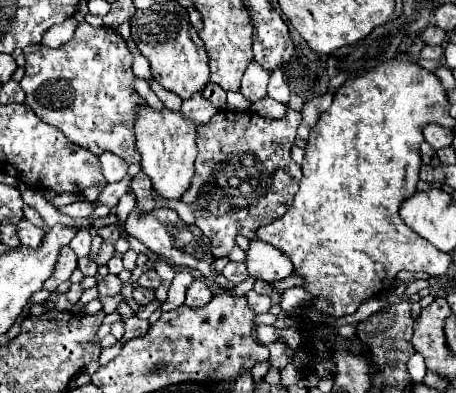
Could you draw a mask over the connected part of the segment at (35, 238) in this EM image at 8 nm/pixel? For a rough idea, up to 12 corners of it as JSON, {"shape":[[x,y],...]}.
{"shape":[[18,223],[24,247],[38,247],[44,229],[28,223]]}

